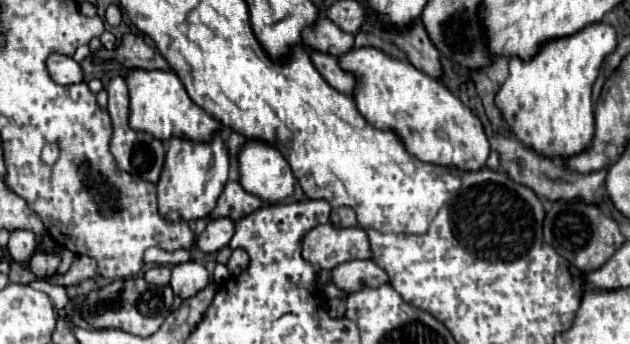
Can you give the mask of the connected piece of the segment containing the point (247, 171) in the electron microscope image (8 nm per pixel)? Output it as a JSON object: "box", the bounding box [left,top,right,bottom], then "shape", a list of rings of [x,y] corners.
{"box":[239,141,297,203],"shape":[[[247,141],[245,147],[241,147],[239,173],[241,173],[239,183],[243,185],[243,189],[269,203],[285,201],[287,197],[291,197],[295,191],[295,183],[297,183],[287,159],[273,145],[267,145],[263,141]]]}

